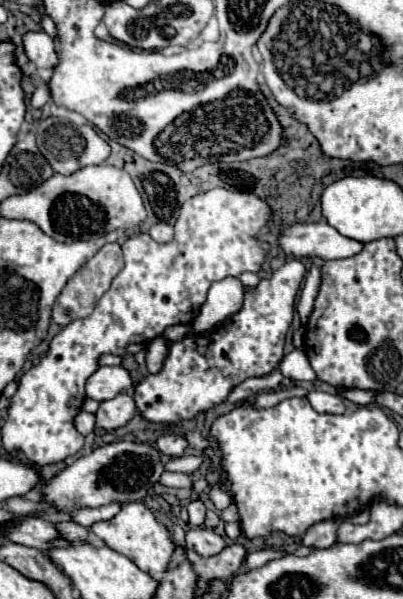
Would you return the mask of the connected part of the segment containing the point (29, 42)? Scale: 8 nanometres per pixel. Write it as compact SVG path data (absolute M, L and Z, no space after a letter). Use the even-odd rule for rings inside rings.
M39 30L39 32L25 32L23 34L23 48L27 58L37 68L53 68L57 64L57 52L55 52L55 40Z

